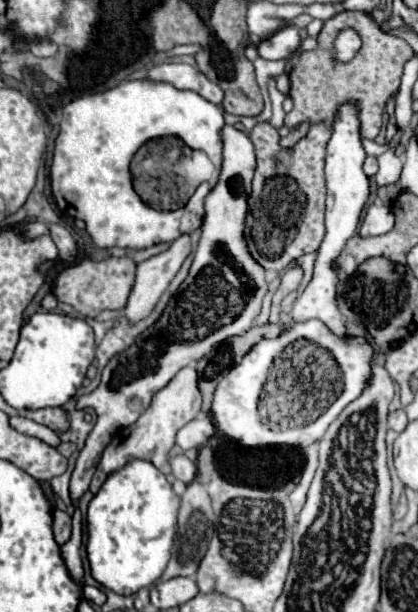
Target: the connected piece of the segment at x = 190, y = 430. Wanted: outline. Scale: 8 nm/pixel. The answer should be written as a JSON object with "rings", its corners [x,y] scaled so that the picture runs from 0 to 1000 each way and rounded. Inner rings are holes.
{"rings":[[[481,678],[481,681],[467,681],[443,698],[428,701],[428,708],[423,708],[423,727],[438,737],[447,737],[447,734],[476,734],[476,730],[490,730],[510,711],[514,711],[510,688],[495,678]]]}

